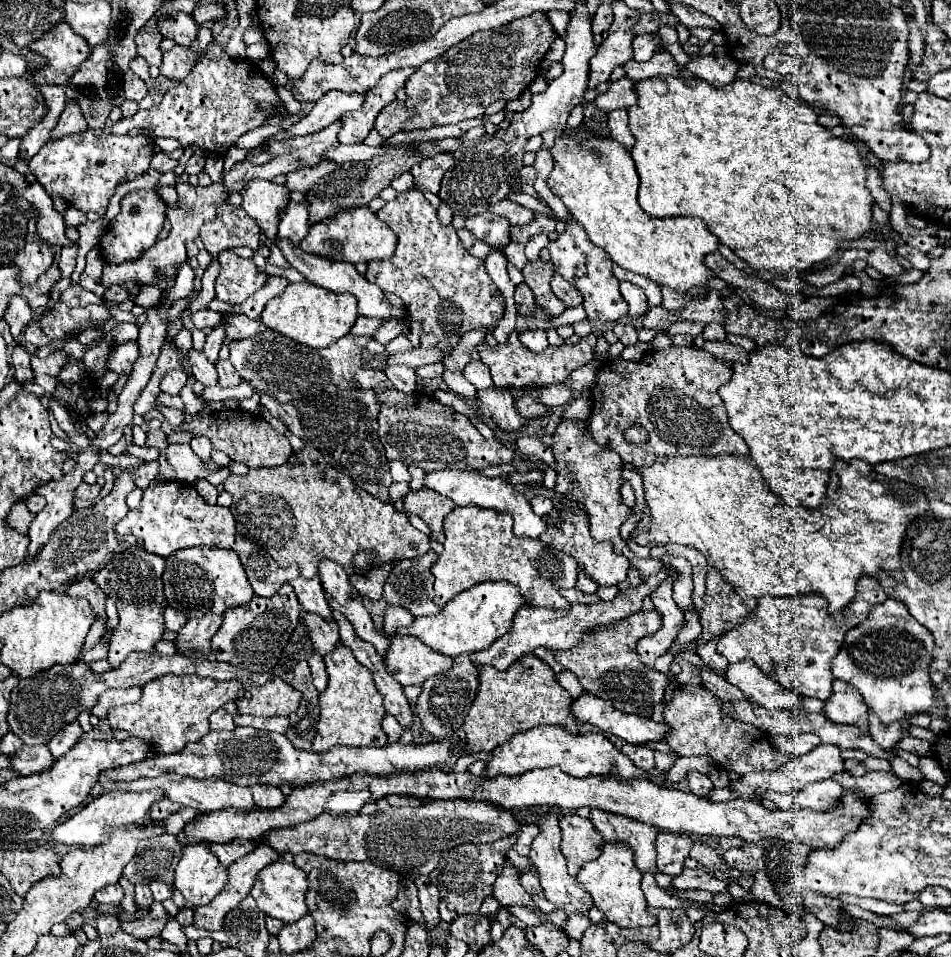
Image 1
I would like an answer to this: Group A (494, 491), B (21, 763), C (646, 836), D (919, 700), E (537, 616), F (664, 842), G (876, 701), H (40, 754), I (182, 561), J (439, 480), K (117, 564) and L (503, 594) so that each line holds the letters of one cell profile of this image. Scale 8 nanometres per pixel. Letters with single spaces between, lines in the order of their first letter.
A J
B H
C
D G
E
F
I
K
L

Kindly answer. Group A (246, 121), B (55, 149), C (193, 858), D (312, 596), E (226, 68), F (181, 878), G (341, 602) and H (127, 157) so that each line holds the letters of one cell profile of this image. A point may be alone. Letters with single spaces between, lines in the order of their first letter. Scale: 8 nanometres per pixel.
A E
B H
C F
D
G

